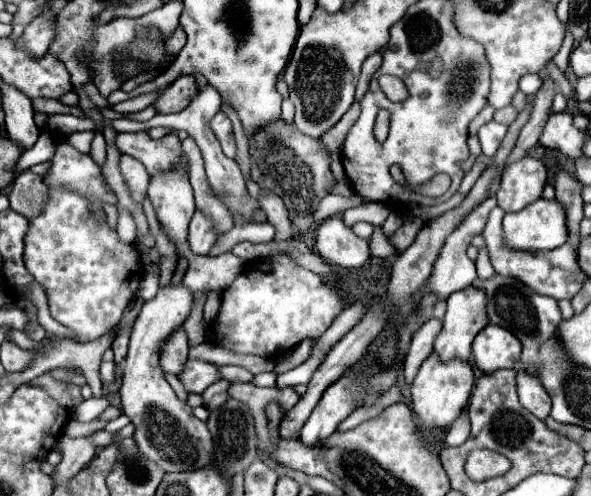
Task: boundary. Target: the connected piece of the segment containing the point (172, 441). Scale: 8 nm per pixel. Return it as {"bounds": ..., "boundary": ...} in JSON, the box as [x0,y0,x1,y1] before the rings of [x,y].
{"bounds":[122,284,212,472],"boundary":[[[184,284],[176,288],[160,288],[156,298],[142,306],[142,312],[134,324],[130,336],[130,350],[124,362],[122,378],[122,412],[136,426],[134,440],[144,456],[164,468],[164,472],[182,472],[186,468],[204,468],[212,462],[212,436],[202,420],[192,414],[192,408],[176,396],[170,384],[164,380],[158,364],[162,342],[184,324],[194,304],[194,292]]]}

